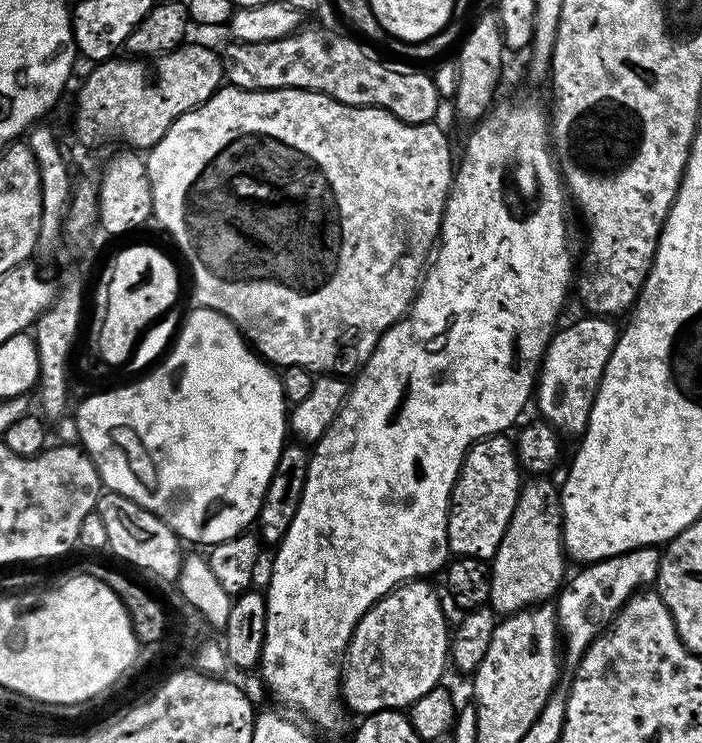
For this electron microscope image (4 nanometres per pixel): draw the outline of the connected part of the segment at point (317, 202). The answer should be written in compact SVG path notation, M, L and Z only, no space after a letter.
M224 86L206 103L182 114L147 153L146 163L155 223L160 223L172 235L173 242L188 259L188 268L192 271L193 282L196 283L195 303L201 308L222 313L231 324L236 325L236 329L244 335L249 345L273 366L281 369L323 370L332 374L337 371L340 348L348 344L349 373L359 372L376 348L376 343L380 341L380 335L390 326L405 319L408 309L412 307L412 301L416 299L422 273L440 235L446 198L448 191L452 189L454 156L452 160L448 136L438 125L436 122L407 124L389 112L355 108L332 100L324 92L292 87L248 91Z

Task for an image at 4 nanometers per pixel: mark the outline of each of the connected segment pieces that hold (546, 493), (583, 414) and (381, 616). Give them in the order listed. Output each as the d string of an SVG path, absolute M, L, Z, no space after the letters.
M528 478L521 483L518 498L511 505L512 513L508 519L506 534L502 534L502 542L492 555L490 561L492 577L490 578L488 604L497 612L497 615L507 616L551 601L565 583L564 515L560 509L560 490L555 483L552 485L548 480L551 479Z
M584 314L581 320L566 325L561 332L560 329L553 331L538 373L534 404L540 407L539 415L561 434L583 433L588 424L606 362L610 362L610 354L614 354L618 328L612 323L606 316Z
M424 578L400 584L373 604L358 622L342 661L342 700L351 711L353 708L359 714L367 714L387 708L404 710L443 681L440 679L444 676L444 667L450 664L450 624L432 624L432 608L439 606L428 604L428 592L433 588Z

